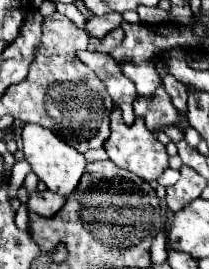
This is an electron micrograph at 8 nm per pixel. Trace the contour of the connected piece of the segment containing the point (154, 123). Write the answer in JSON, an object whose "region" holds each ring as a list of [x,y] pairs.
{"region":[[[163,83],[151,97],[137,95],[137,99],[133,101],[133,109],[137,115],[145,117],[145,125],[149,131],[157,131],[163,127],[179,127],[181,131],[187,131],[191,127],[187,115],[177,111],[177,107],[173,105]]]}

